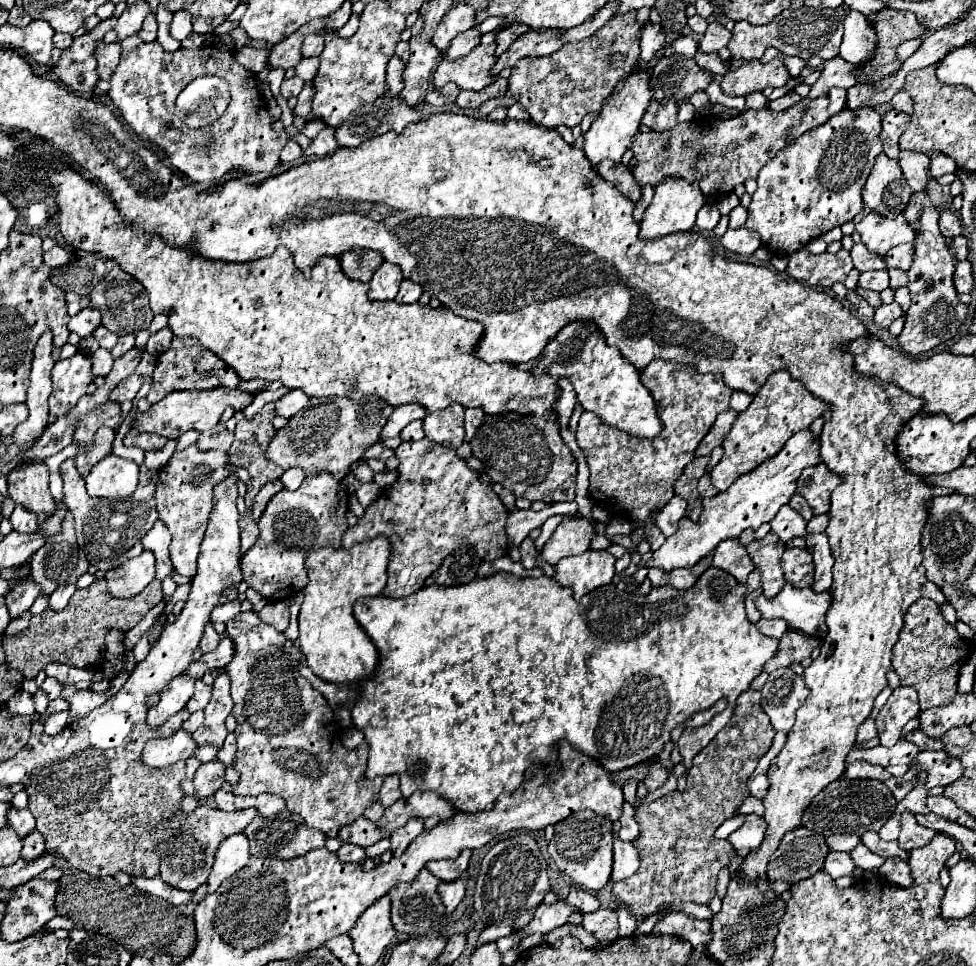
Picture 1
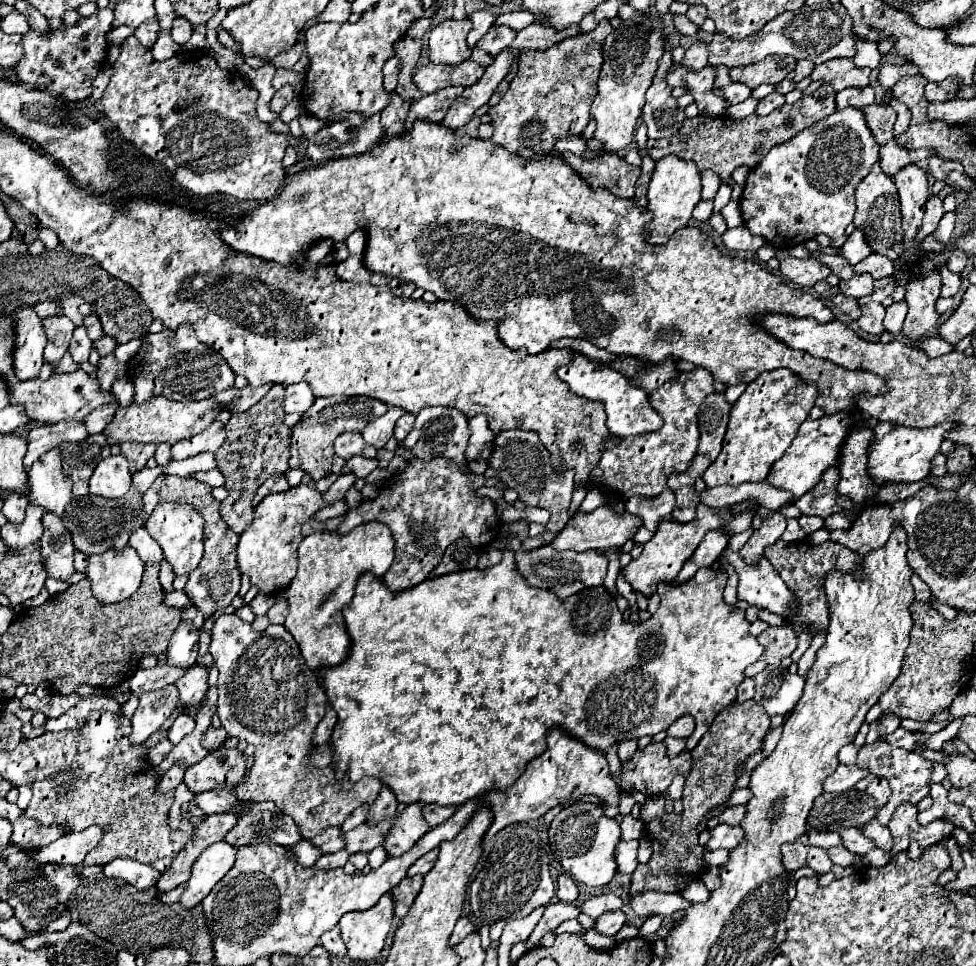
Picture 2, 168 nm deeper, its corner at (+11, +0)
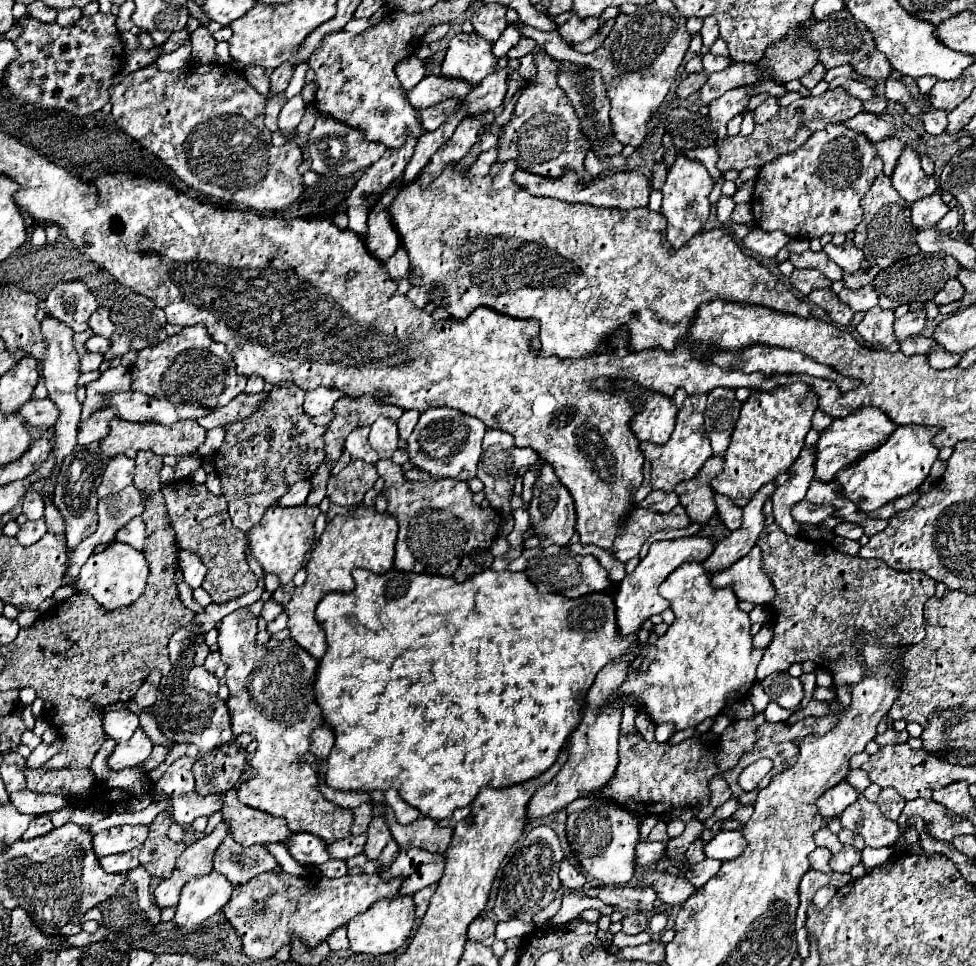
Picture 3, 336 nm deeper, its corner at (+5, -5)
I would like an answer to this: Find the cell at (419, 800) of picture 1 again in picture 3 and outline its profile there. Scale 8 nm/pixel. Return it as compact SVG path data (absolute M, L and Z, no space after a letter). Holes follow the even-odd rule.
M349 834L345 840L339 840L339 842L329 844L331 858L337 858L337 860L349 860L349 858L353 858L353 856L357 856L357 854L363 852L365 842L367 842L367 836L365 836L365 834L359 834L359 836Z

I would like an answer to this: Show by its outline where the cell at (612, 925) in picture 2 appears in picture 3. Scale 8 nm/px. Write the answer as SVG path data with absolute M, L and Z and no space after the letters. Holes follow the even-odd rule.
M641 912L623 916L621 924L623 924L621 932L625 932L625 934L639 934L639 932L647 930L647 918L645 918L645 914L641 914Z

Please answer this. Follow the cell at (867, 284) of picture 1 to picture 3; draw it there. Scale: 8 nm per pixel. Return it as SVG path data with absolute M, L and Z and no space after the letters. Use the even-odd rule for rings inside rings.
M871 284L863 286L863 288L859 288L859 290L843 288L841 294L839 294L839 300L843 300L845 304L849 304L853 312L857 312L857 310L867 312L867 310L871 310L873 306L879 304L879 296L877 296L877 292L875 292L875 288L873 288Z

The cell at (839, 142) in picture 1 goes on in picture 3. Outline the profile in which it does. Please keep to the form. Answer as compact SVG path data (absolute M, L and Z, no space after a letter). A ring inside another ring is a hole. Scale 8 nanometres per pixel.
M833 124L815 132L797 150L761 168L751 198L755 224L765 232L781 230L797 240L853 232L863 218L859 202L881 172L883 162L875 152L875 144L845 124Z

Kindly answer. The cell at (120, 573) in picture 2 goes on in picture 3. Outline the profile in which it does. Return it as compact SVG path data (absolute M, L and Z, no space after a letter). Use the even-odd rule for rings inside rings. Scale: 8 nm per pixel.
M115 540L103 552L89 556L89 560L81 568L77 590L91 594L103 608L115 610L119 606L133 604L143 594L147 576L149 576L149 564L143 552Z

